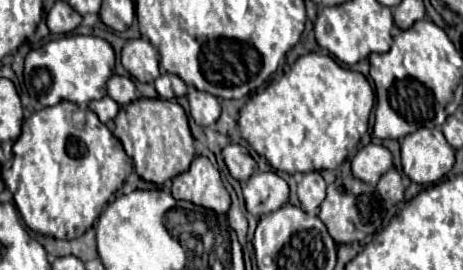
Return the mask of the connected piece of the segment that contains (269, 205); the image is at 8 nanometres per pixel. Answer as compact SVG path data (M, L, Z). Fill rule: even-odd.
M256 172L244 186L244 200L250 214L270 214L288 202L288 184L276 172Z

